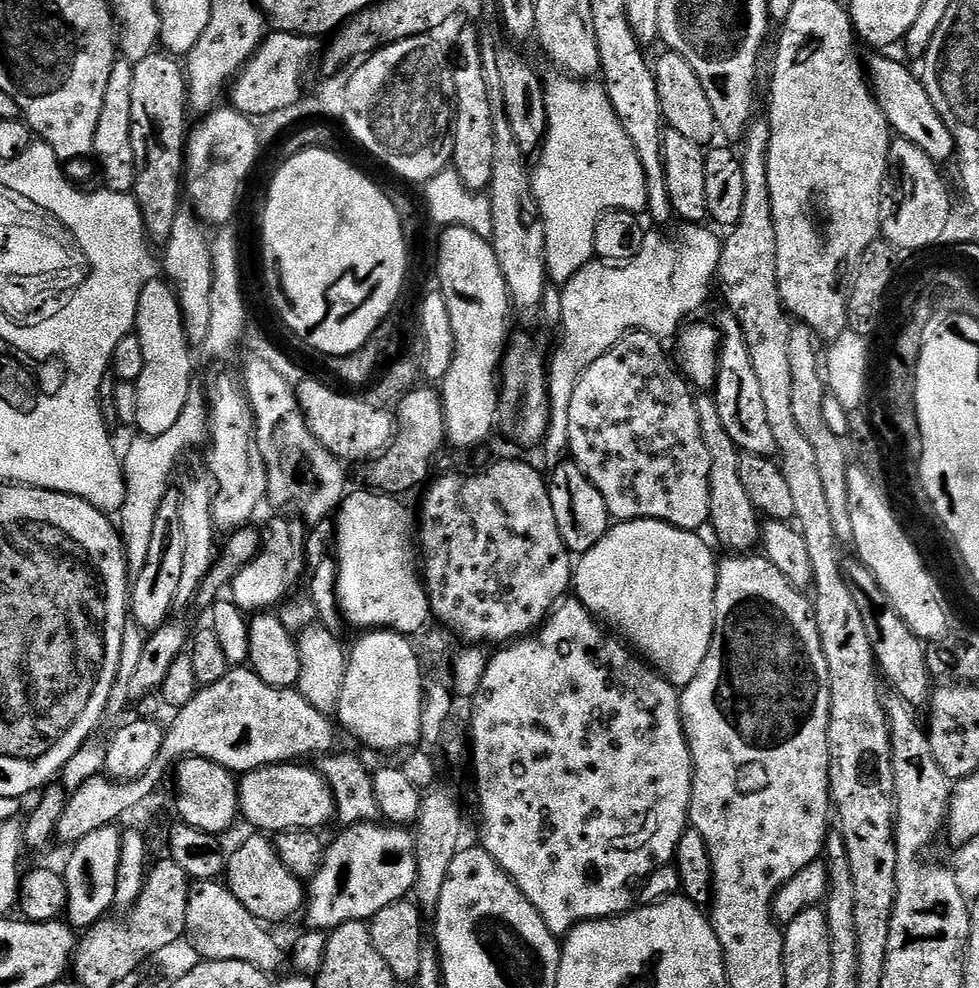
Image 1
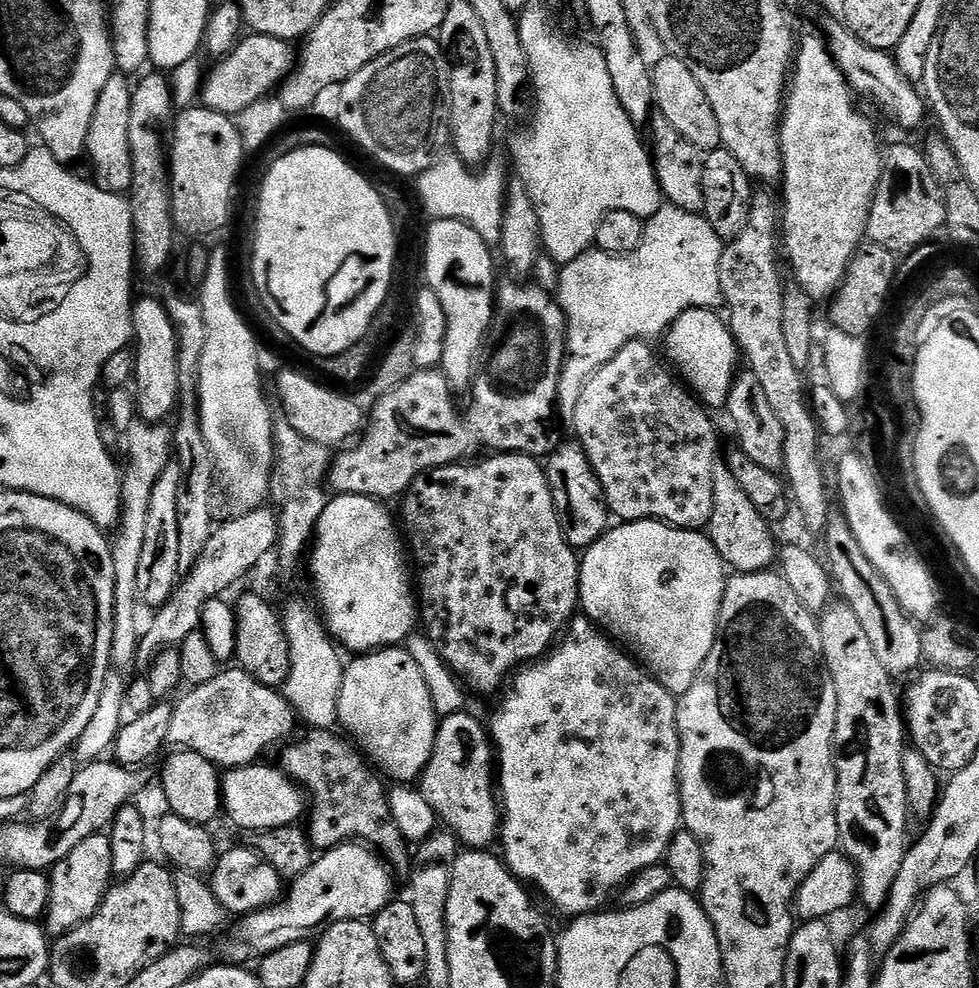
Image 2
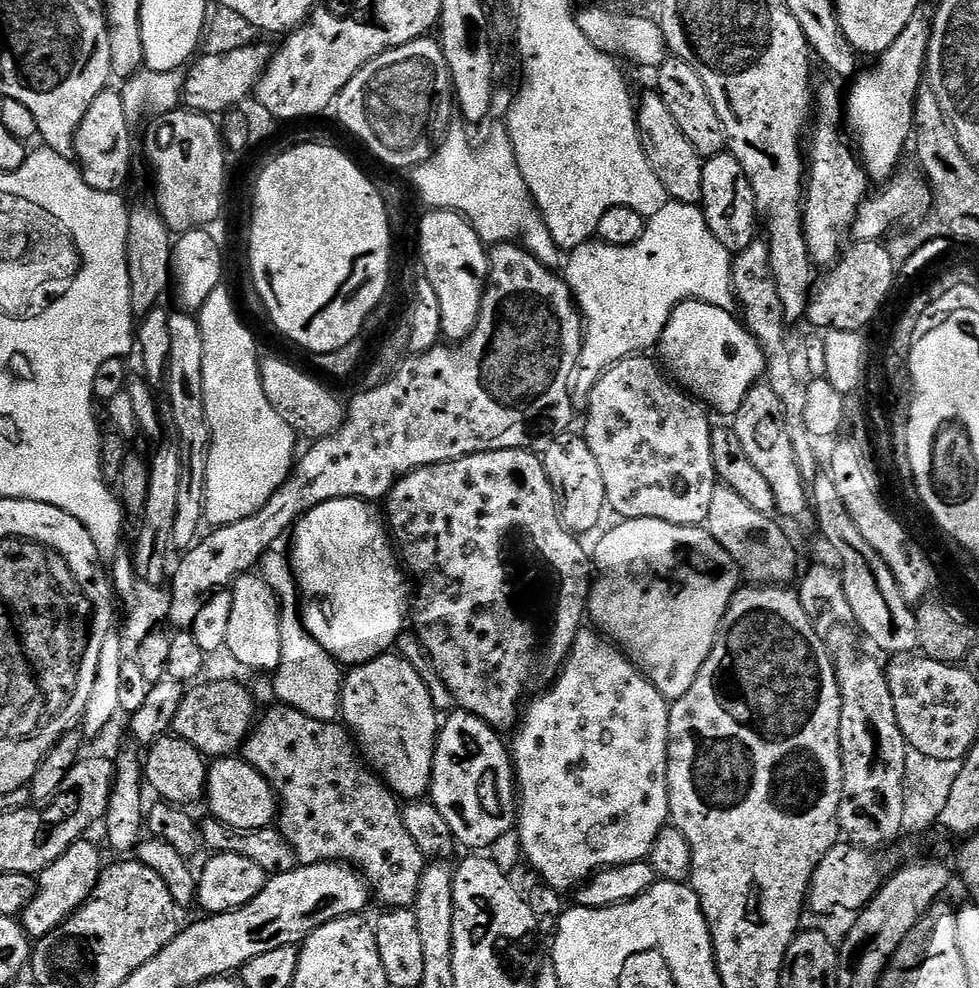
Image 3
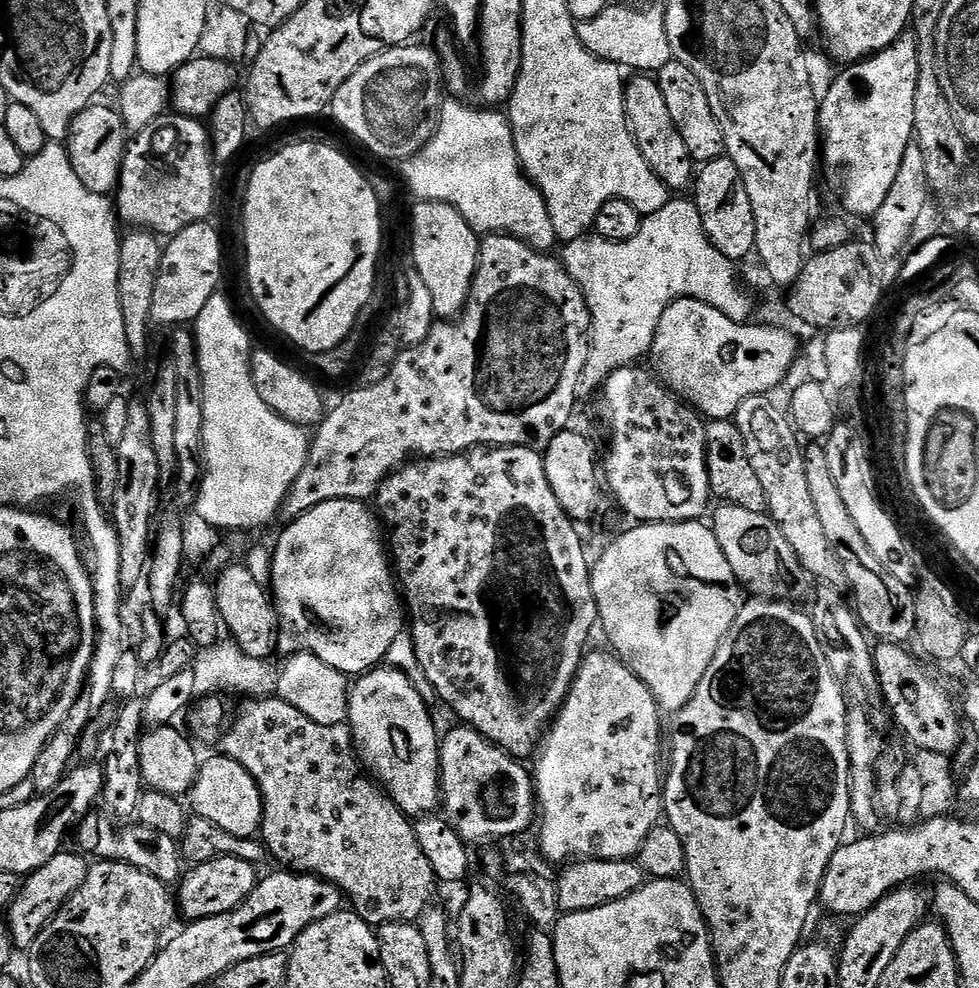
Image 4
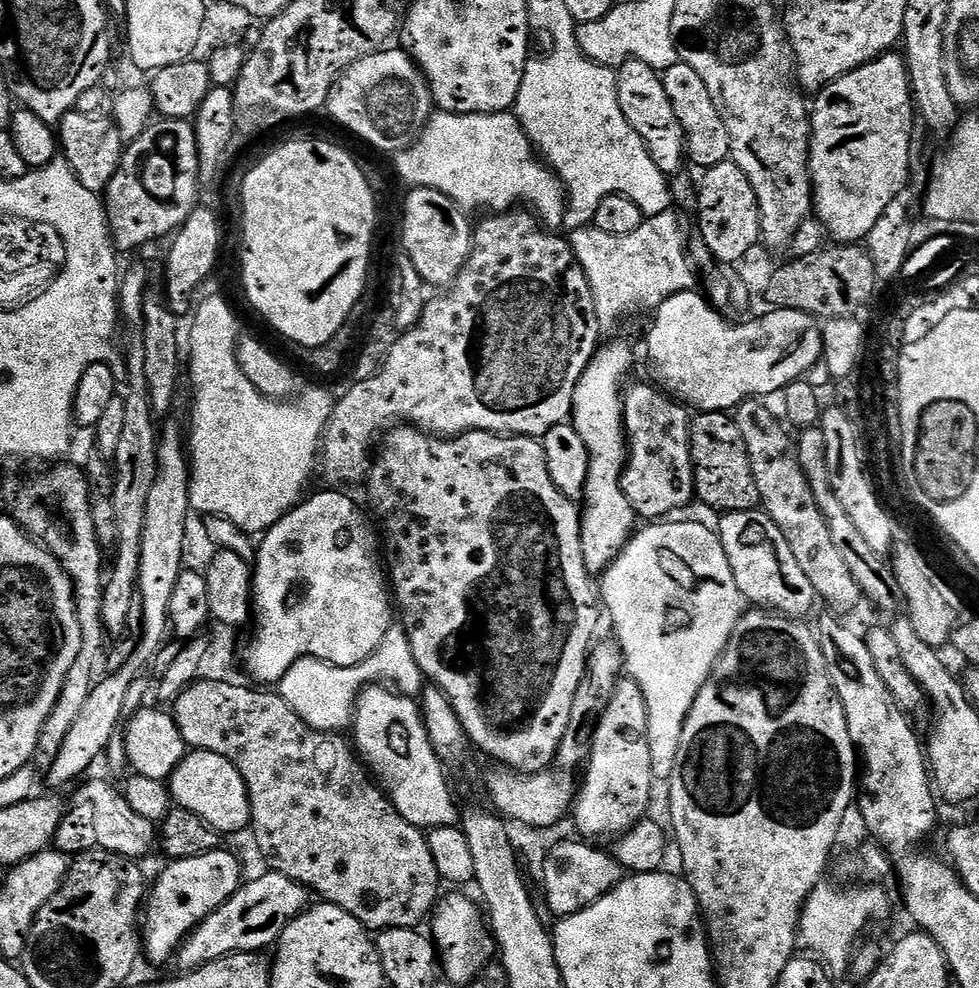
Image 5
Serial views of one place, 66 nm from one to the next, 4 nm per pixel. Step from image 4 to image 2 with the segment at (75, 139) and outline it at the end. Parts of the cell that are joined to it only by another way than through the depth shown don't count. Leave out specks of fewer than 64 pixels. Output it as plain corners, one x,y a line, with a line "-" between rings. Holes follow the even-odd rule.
114,74
102,86
98,106
94,108
94,118
88,135
87,163
92,163
96,187
117,194
131,193
134,182
134,166
130,154
130,106
132,105
133,81
127,75

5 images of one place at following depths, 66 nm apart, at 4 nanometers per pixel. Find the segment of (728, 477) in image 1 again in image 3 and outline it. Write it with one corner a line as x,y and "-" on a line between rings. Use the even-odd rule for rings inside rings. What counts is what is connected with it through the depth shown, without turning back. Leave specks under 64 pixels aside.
717,483
714,498
710,501
710,514
706,530
726,550
733,564
741,573
749,576
749,581
760,586
788,586
797,579
796,552
788,541
788,536
775,524
772,516
754,510
734,490

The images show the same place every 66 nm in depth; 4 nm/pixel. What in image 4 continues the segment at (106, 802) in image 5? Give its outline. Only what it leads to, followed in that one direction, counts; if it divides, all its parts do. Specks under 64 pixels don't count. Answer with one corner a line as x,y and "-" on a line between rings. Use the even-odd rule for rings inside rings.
95,814
85,816
74,832
74,840
80,843
79,851
84,854
97,852
95,855
102,860
123,860
130,866
138,866
146,874
154,874
162,883
169,886
179,885
182,879
180,864
182,865
182,853
177,841
166,834
158,834
154,830
144,827
139,822
132,822
129,828
121,832
115,832
104,820
99,820

